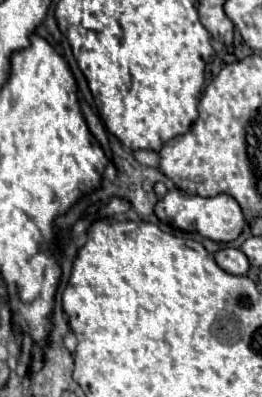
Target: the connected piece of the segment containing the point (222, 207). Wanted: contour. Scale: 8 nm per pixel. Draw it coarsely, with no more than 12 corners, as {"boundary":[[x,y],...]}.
{"boundary":[[170,190],[154,206],[160,222],[232,242],[244,228],[238,202]]}

